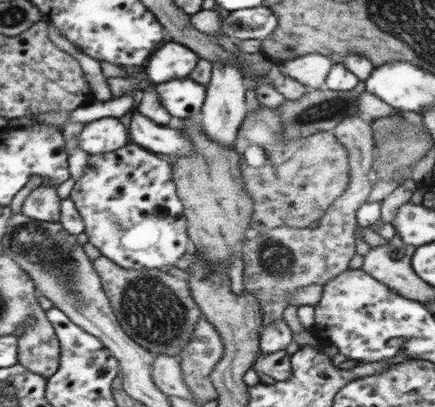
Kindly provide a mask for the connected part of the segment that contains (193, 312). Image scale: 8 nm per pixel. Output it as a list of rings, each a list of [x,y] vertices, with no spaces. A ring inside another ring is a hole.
[[[104,255],[93,260],[93,267],[101,278],[103,289],[109,298],[112,310],[120,326],[134,342],[137,342],[154,355],[177,357],[183,352],[182,346],[188,344],[198,320],[204,317],[200,307],[192,298],[188,280],[178,276],[175,277],[168,272],[158,269],[125,269]]]

